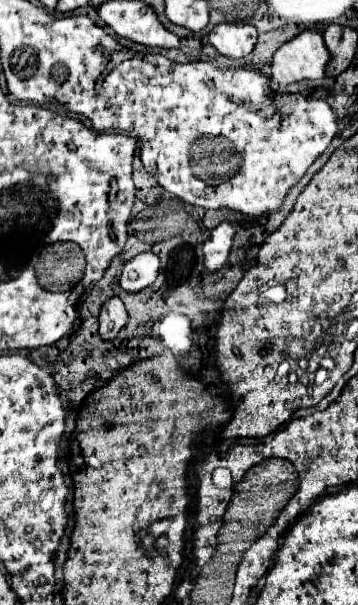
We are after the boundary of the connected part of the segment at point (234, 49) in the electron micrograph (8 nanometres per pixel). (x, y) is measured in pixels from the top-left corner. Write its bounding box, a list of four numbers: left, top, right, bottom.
[208,23,256,59]

